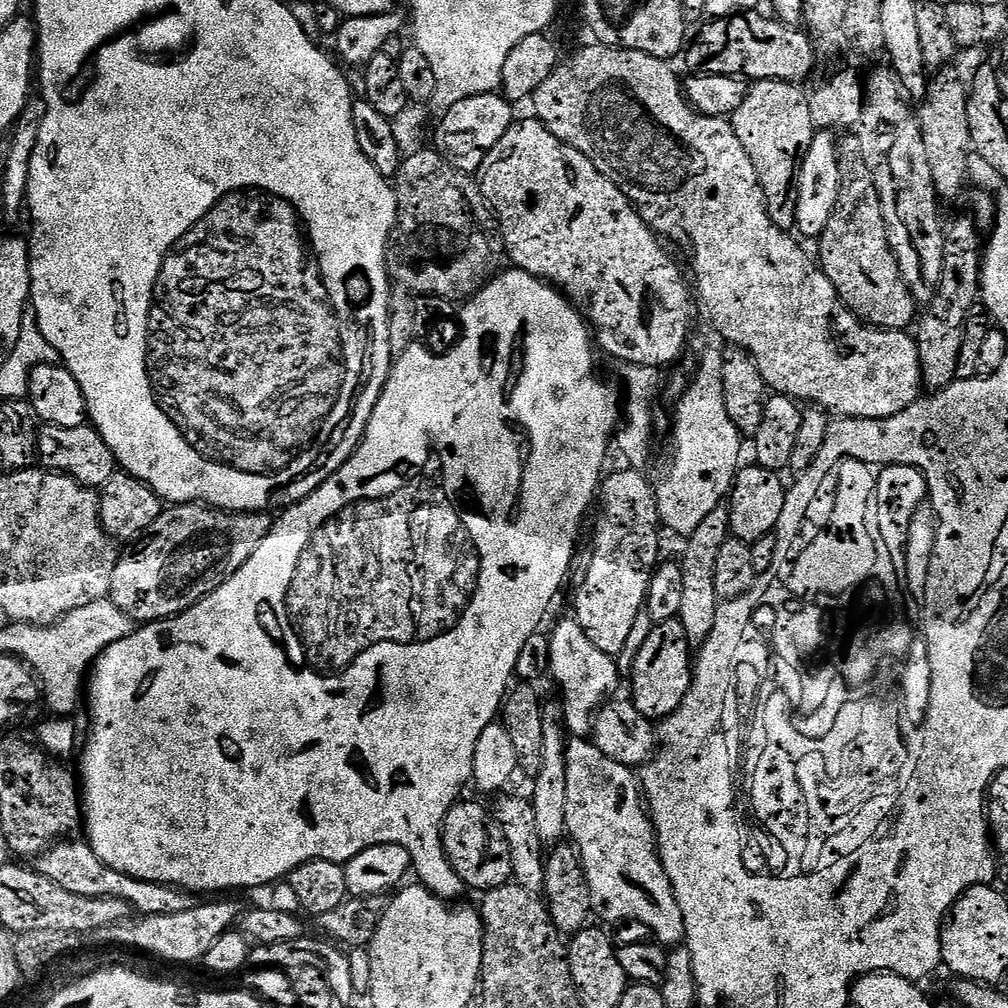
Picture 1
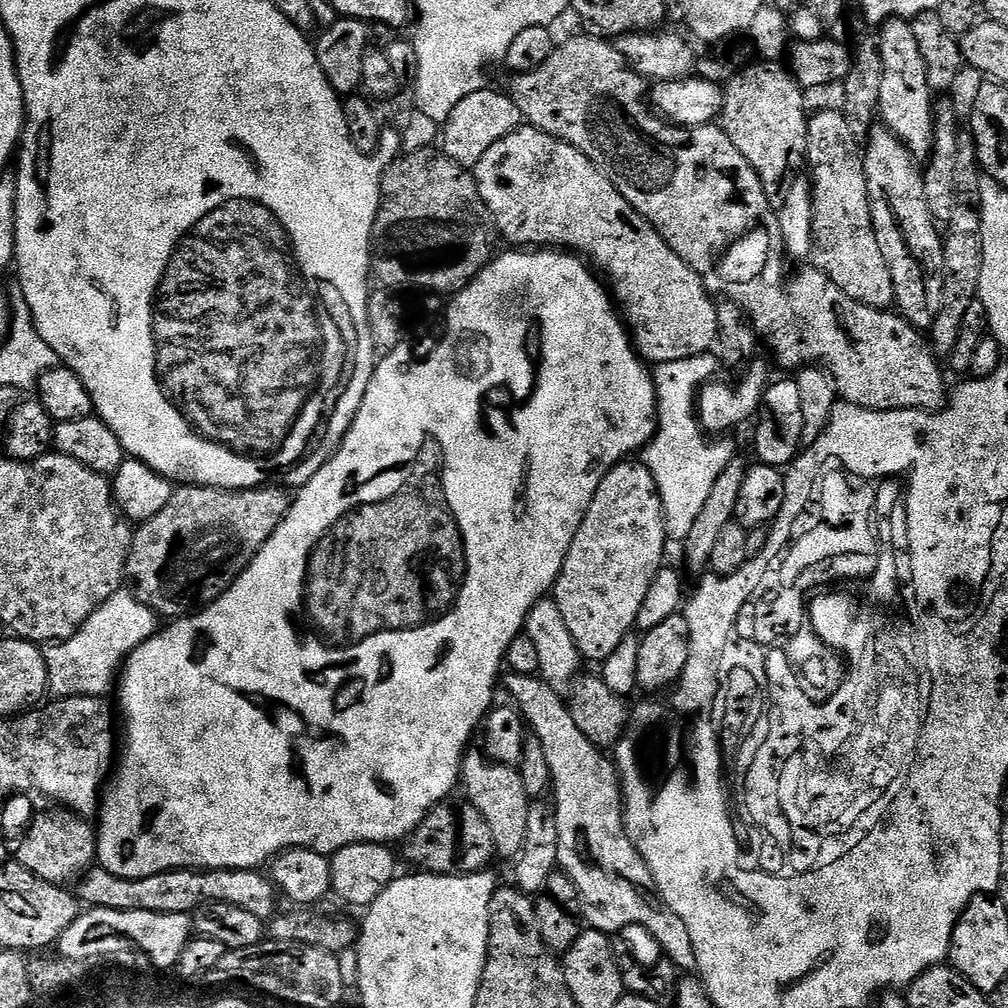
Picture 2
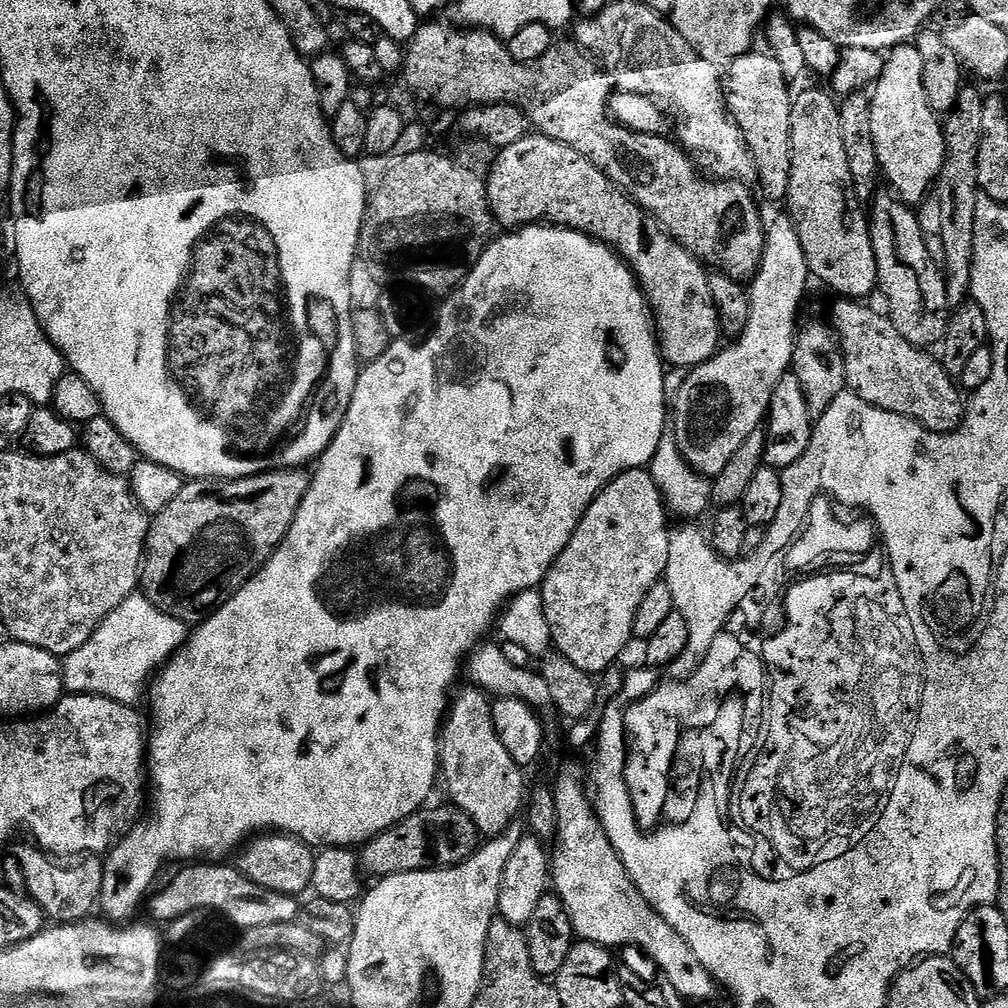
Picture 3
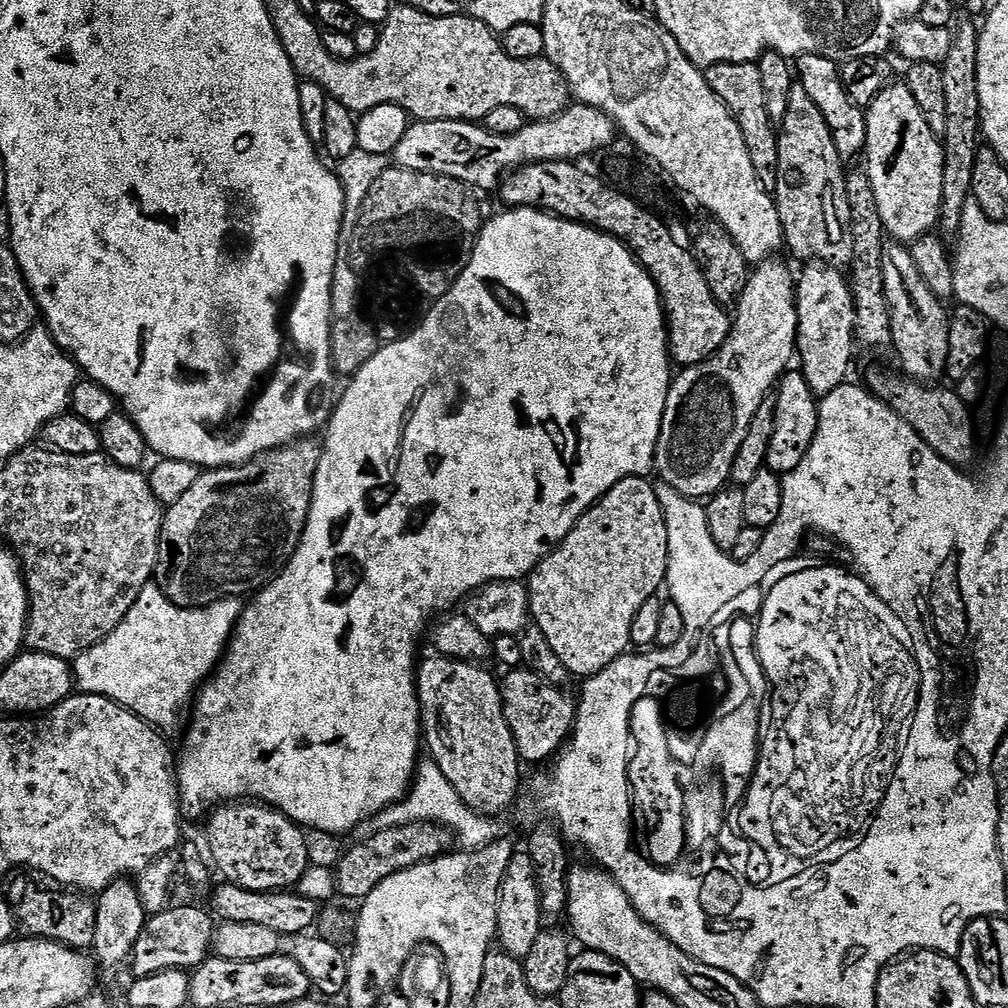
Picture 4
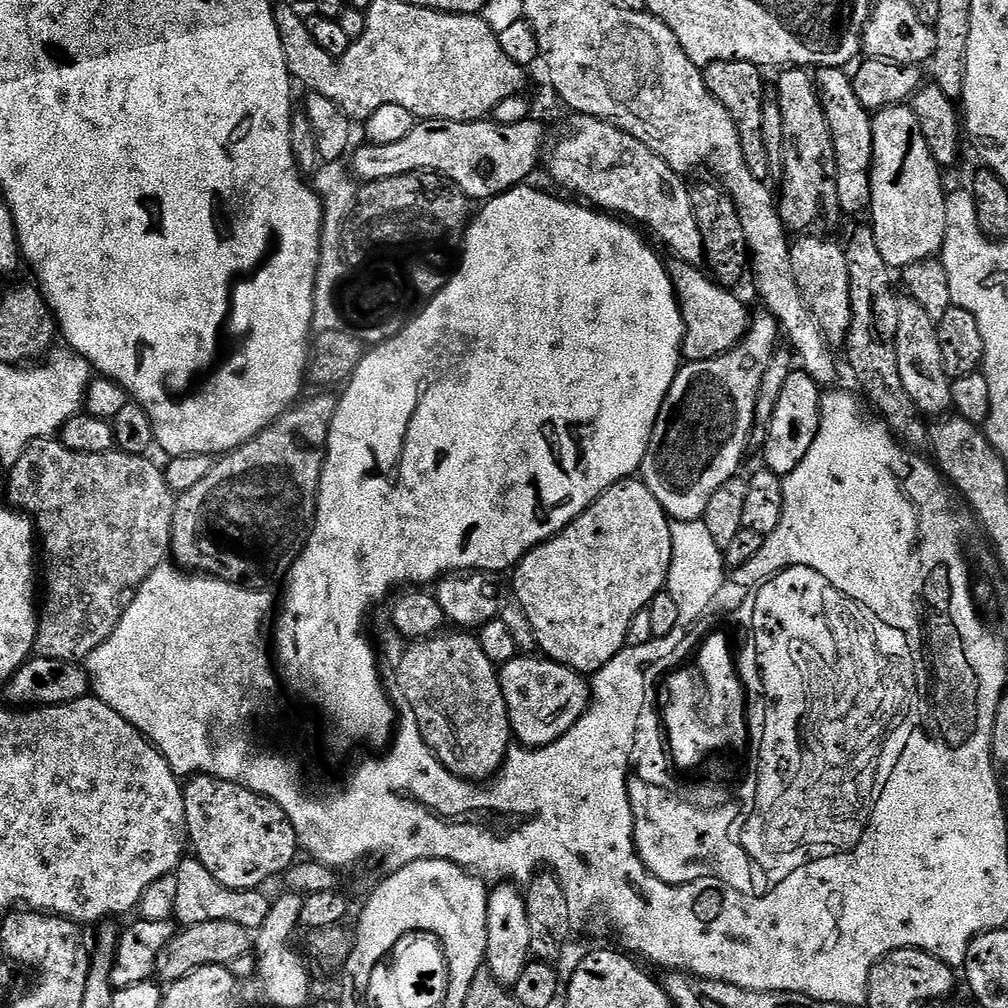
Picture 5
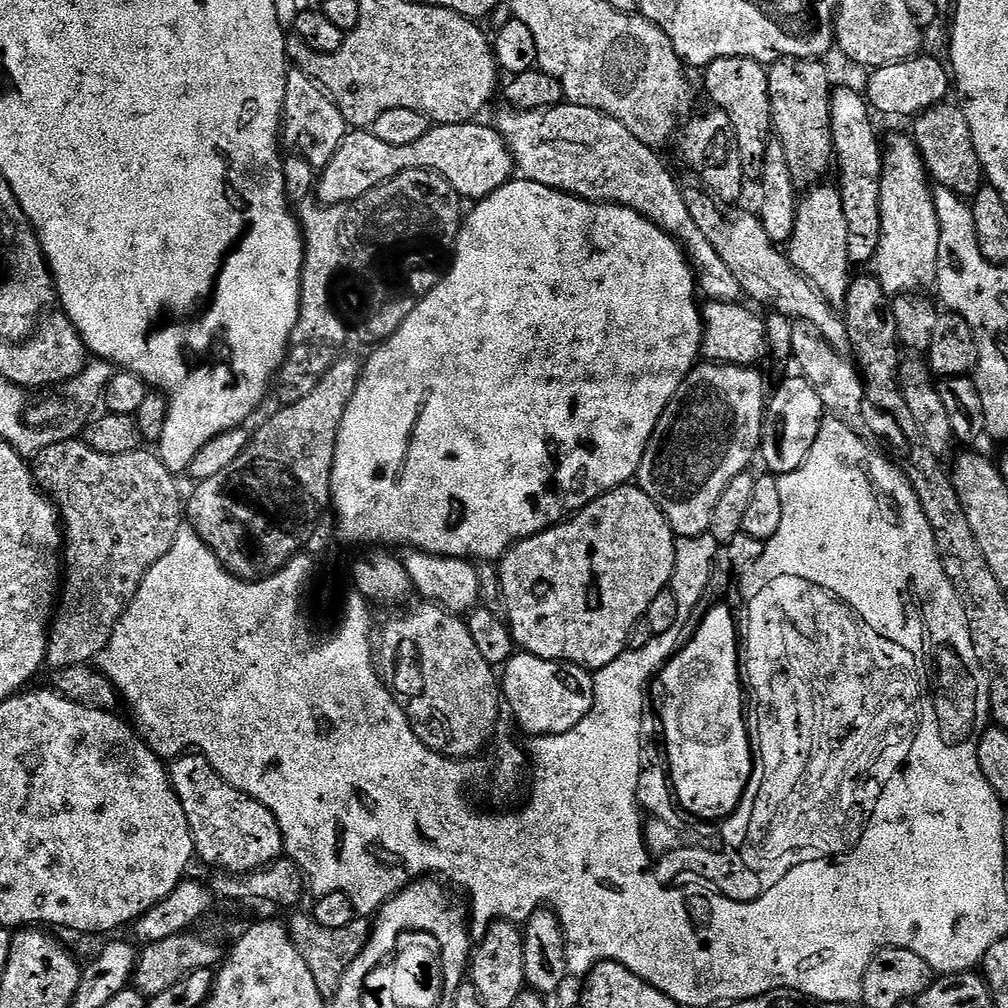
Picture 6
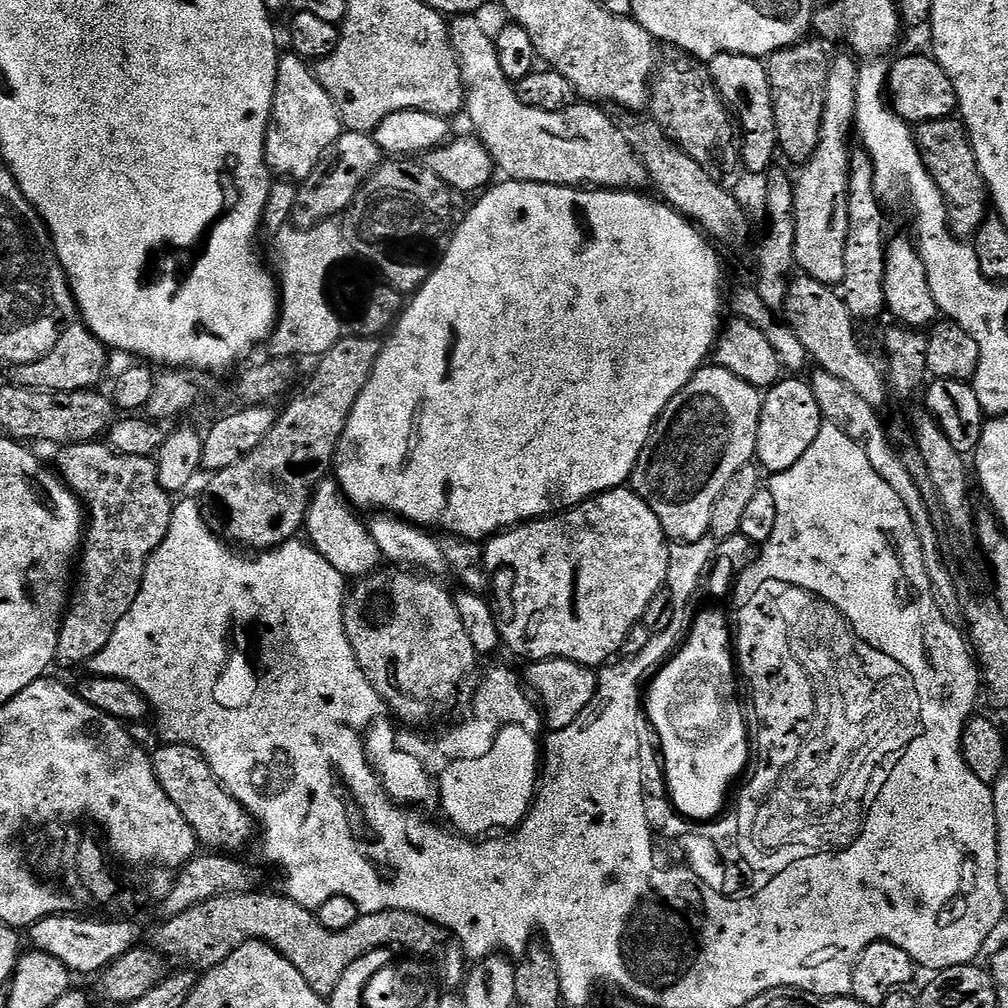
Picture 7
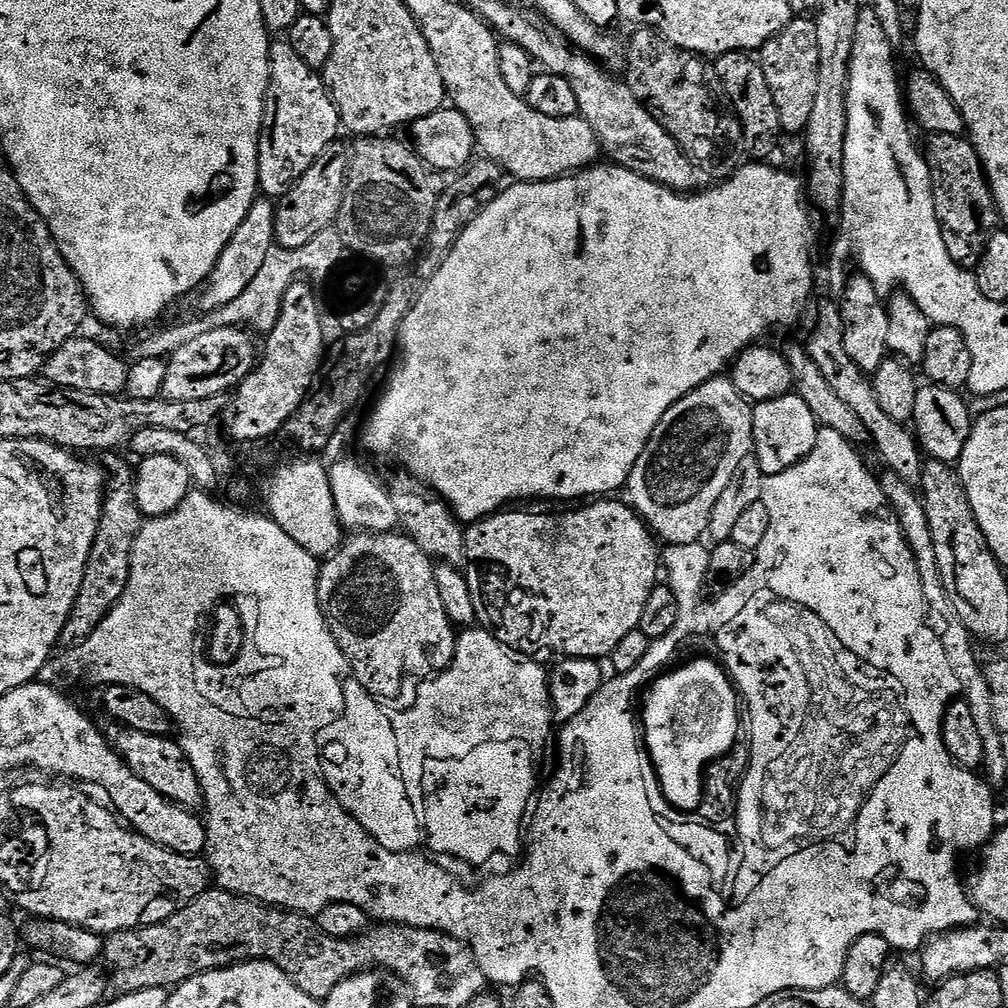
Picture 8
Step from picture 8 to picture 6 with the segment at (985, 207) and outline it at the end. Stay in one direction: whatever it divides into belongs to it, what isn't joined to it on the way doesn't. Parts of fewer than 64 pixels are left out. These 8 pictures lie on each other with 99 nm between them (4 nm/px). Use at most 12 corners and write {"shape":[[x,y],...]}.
{"shape":[[959,103],[911,121],[927,175],[951,192],[985,179]]}

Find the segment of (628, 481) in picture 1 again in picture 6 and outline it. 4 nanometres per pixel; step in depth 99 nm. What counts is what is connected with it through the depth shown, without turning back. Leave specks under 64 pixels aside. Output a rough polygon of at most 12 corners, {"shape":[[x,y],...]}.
{"shape":[[611,488],[499,561],[517,649],[604,668],[677,535]]}

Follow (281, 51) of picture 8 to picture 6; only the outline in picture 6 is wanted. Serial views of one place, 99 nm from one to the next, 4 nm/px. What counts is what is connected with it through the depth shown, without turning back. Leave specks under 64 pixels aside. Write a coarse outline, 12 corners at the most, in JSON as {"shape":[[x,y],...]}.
{"shape":[[289,71],[283,147],[321,170],[349,131],[306,74]]}

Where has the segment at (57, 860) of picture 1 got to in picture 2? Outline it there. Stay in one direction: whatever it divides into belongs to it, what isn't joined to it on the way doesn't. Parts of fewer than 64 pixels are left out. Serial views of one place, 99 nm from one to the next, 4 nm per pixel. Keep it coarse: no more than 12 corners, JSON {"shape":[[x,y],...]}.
{"shape":[[93,867],[88,908],[192,914],[229,903],[260,921],[278,889],[260,870],[179,868],[123,880]]}

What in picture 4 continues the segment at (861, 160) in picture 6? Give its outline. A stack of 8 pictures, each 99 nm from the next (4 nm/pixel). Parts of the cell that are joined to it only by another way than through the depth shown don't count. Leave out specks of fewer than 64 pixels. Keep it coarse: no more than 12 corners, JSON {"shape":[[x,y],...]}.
{"shape":[[795,57],[798,83],[822,110],[840,159],[865,151],[865,109],[852,101],[841,65]]}

